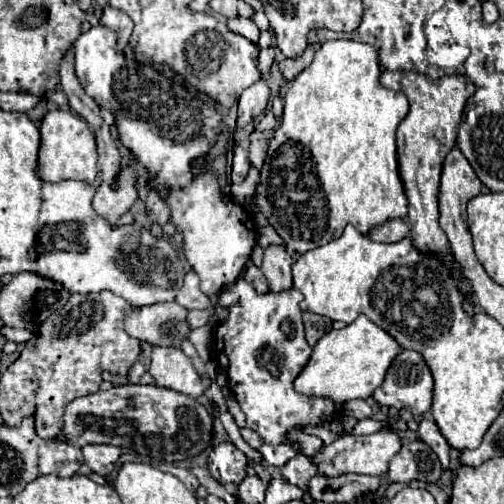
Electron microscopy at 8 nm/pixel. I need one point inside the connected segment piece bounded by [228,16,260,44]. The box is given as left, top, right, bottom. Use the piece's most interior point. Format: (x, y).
(243, 26)

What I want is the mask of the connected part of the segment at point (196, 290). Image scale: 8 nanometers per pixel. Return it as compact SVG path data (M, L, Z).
M188 272L184 278L184 286L176 296L176 302L188 310L204 310L210 306L210 298L200 290L200 278L194 272Z

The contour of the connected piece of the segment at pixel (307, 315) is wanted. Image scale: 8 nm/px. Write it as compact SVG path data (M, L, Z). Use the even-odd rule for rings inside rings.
M304 312L304 328L306 328L306 340L310 346L314 346L324 334L328 334L328 330L332 330L332 320L312 314L312 312Z

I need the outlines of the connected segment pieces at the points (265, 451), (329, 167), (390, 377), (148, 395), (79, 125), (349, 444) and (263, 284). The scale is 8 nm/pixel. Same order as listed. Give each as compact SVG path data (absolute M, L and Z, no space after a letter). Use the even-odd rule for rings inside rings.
M262 444L260 450L258 450L264 458L266 464L270 466L276 466L276 468L282 468L292 456L298 454L298 450L294 450L290 444L278 444L278 446L272 446L272 444Z
M330 40L324 42L316 56L314 62L292 80L286 96L284 96L284 114L282 114L282 122L276 128L270 146L268 146L268 154L262 166L262 174L260 174L260 182L256 188L256 194L252 196L252 202L248 204L248 212L262 212L268 218L268 224L280 234L280 238L284 240L286 250L290 252L298 252L304 254L308 250L314 250L322 244L328 244L330 240L336 240L346 224L352 224L360 234L368 236L368 230L372 230L372 226L380 226L380 222L388 222L392 218L404 218L408 212L408 202L404 196L404 186L402 180L398 176L398 160L396 160L396 128L398 124L404 120L404 116L408 114L408 100L402 92L394 92L384 88L378 78L382 74L380 64L376 62L378 52L376 48L372 48L370 44L362 44L362 42L354 42L354 40Z
M402 350L394 358L394 362L384 378L384 384L376 388L374 398L380 406L394 406L398 410L406 408L414 416L422 416L432 406L432 390L434 390L434 380L432 380L432 374L430 374L424 358L416 350ZM396 368L398 368L398 374L396 374Z
M124 384L106 392L76 398L64 414L64 436L68 444L78 448L86 444L112 444L130 448L140 456L150 456L164 462L180 462L198 456L212 442L212 416L186 394L164 390L156 384Z
M50 110L42 118L40 126L42 144L38 154L38 176L46 182L62 182L62 180L86 180L94 182L98 176L98 152L96 140L90 132L88 124L66 110Z
M382 430L370 436L342 436L336 442L332 442L330 446L324 446L322 452L318 456L314 456L314 464L318 466L320 474L324 476L340 476L346 472L354 472L354 474L370 474L370 476L384 476L388 472L388 464L392 460L392 456L396 456L402 448L400 436L396 434L396 430Z
M248 266L244 278L256 288L258 294L266 294L266 292L268 292L268 282L266 282L264 274L260 272L260 268L256 268L256 266Z

